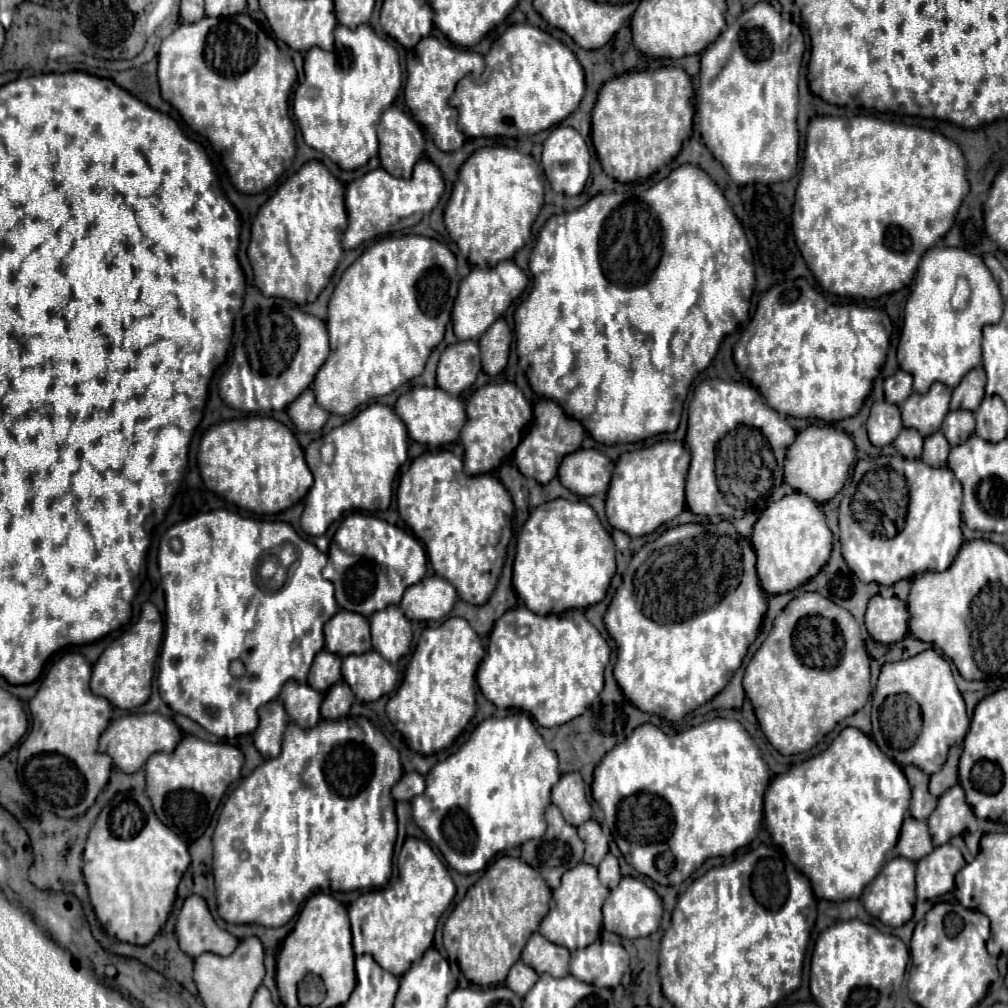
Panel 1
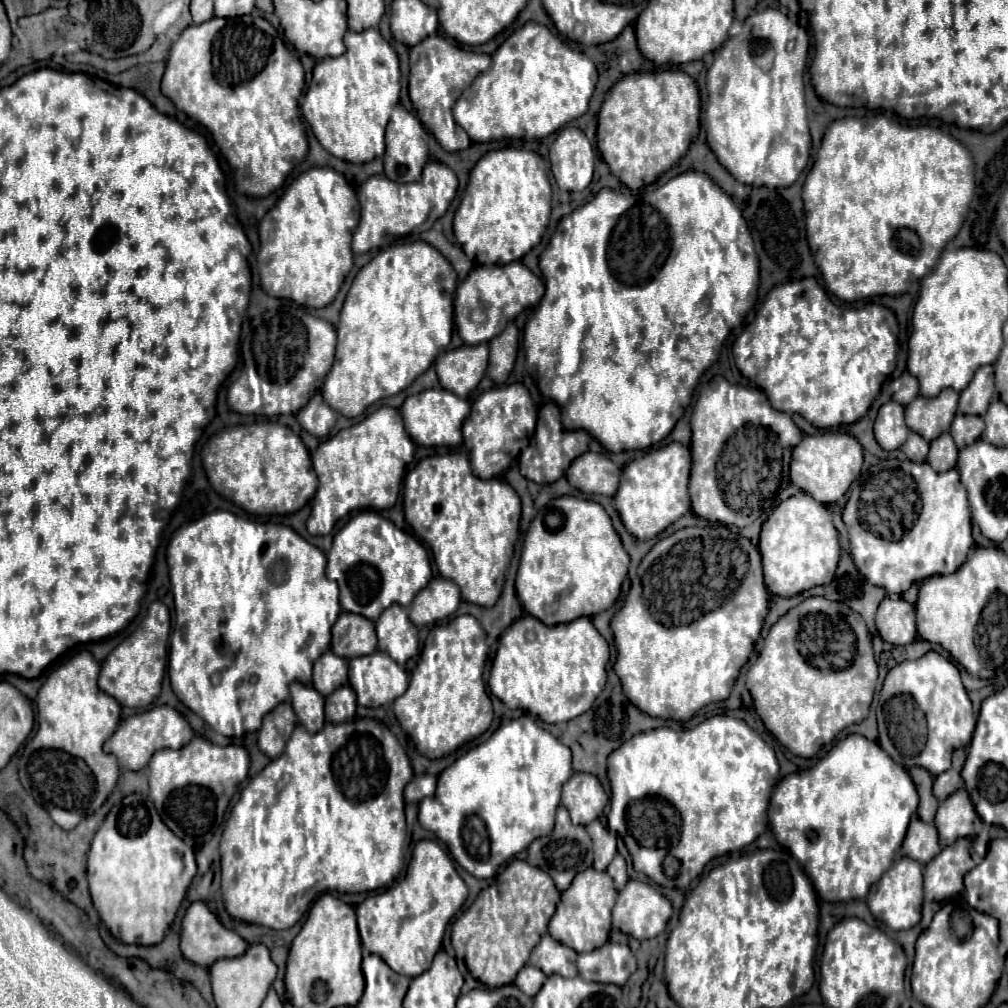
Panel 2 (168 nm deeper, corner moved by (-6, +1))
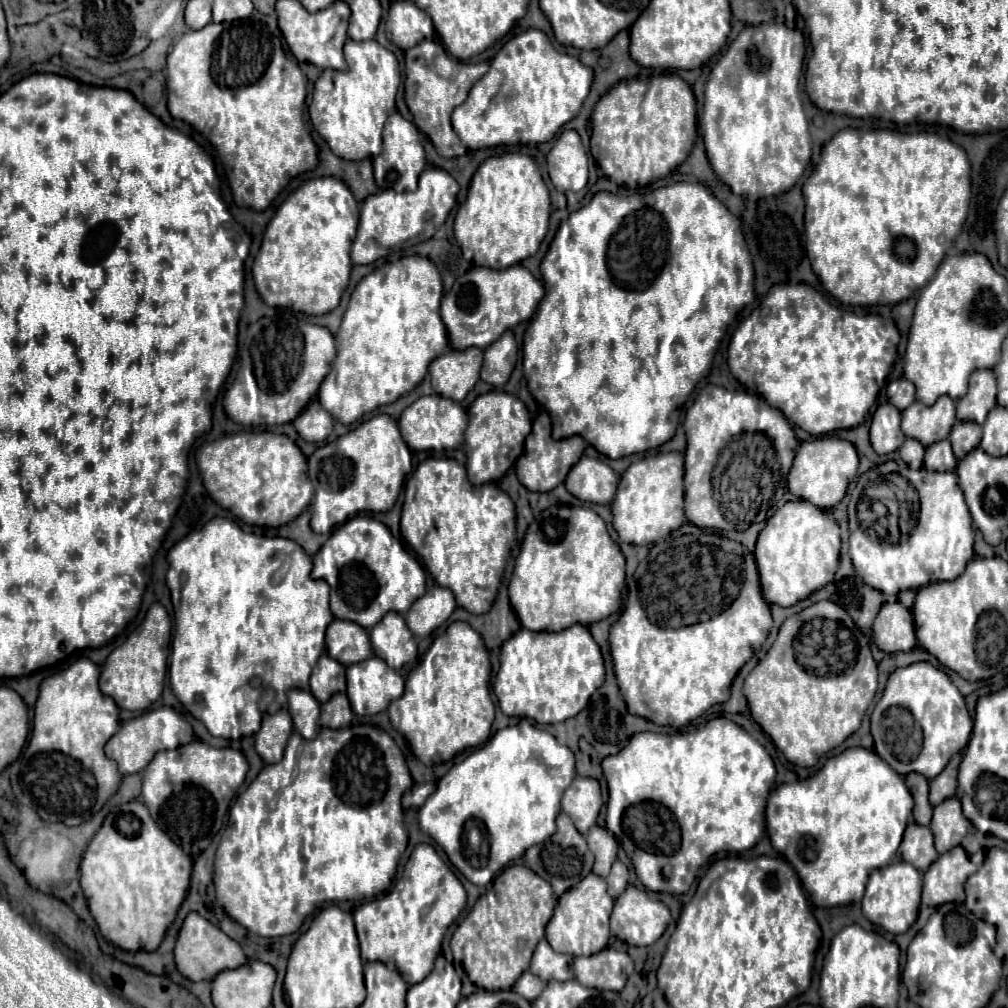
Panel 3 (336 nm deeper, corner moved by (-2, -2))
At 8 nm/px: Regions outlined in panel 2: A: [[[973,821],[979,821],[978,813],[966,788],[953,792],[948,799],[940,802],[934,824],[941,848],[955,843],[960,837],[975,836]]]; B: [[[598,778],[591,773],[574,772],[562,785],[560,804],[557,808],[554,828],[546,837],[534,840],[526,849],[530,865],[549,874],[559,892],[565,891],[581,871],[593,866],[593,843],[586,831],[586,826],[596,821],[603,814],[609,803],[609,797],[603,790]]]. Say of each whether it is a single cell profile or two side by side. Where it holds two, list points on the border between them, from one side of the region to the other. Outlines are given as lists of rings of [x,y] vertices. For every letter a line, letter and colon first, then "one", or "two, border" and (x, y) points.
A: one
B: two, border (560, 804), (566, 809), (570, 819), (575, 824), (585, 826)

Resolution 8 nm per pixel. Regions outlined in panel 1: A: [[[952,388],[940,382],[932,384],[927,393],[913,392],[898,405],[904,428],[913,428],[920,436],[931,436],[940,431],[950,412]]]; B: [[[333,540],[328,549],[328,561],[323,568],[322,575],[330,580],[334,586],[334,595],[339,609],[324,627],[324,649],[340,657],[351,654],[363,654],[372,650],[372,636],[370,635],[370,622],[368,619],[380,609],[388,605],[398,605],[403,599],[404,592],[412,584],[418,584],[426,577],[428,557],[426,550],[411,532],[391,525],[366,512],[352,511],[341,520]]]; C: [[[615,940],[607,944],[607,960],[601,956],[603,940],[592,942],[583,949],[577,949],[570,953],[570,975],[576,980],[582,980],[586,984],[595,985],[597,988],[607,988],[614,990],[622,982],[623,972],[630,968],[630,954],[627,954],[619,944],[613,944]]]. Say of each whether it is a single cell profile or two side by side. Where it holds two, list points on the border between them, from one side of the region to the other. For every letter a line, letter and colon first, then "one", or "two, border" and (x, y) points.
A: one
B: two, border (339, 608), (354, 611), (368, 618)
C: one

